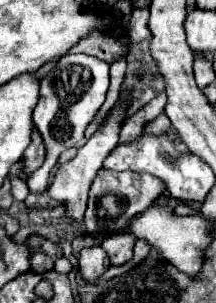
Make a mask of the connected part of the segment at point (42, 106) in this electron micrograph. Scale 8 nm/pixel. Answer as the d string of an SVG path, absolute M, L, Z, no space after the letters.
M67 54L57 62L57 66L47 76L43 76L41 98L33 110L33 124L45 142L47 160L39 170L35 170L27 178L29 192L43 194L47 190L49 172L57 164L59 154L83 140L87 124L95 118L97 110L105 102L107 88L109 88L109 64L97 56L87 54Z

